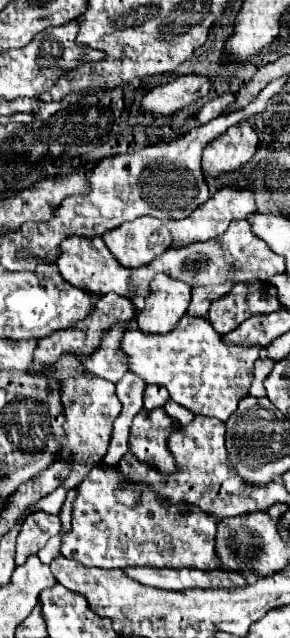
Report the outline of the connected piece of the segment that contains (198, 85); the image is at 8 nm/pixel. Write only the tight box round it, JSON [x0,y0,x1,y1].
[143,75,211,117]

